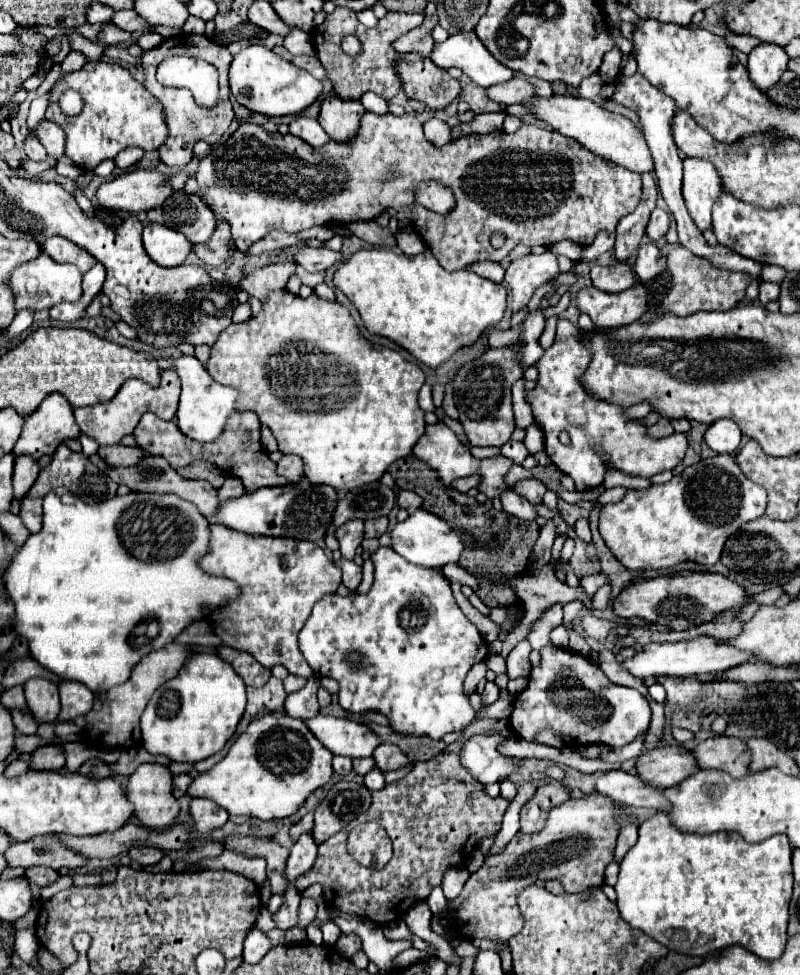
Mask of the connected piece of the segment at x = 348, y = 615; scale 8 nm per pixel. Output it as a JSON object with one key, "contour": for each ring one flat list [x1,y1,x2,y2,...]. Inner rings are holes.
{"contour":[[378,547,372,555,370,555,372,563,374,563,374,585,372,589,366,593,366,595,350,595,350,597,340,597,340,595,326,595,322,597,314,609,312,609,312,615,308,617,308,621,304,623,302,631,300,631,300,651,304,655,304,659,308,661,308,665,312,667,314,675,316,677,332,677,340,683,340,705,346,709,346,711,356,711,356,713,362,713,362,711,380,711,384,713,388,719,390,719,390,727,400,733,400,735,428,735,430,739,442,739,446,733,454,733,454,731,464,731,472,719,476,717,474,709,470,707,468,699,462,695,462,683,464,683,464,677,466,673,470,671,470,667,474,663,480,663,488,657,488,645,484,641,484,637,480,635,480,631,466,619,466,615,462,613,462,609,456,605,454,597,452,597,452,591,450,591,450,583,448,579,440,573,440,571,432,571,428,567,416,567,408,561,404,561,394,549,390,547],[356,651,360,653,360,663,362,667,356,671,352,671,352,667,348,665,348,655]]}

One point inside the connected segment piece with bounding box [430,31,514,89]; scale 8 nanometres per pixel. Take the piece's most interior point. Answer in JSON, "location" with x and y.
{"location":[463,50]}

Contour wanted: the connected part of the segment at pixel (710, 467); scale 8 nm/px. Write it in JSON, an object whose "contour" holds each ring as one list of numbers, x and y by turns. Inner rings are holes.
{"contour":[[716,455,710,459,700,459,696,465,686,467,668,483,652,485,644,491,628,491,622,501,604,505,600,511,600,535,614,557,630,571,666,569,682,561,714,565,720,559,726,539,736,533,746,521,762,517,764,509,766,491,742,475,732,455]]}

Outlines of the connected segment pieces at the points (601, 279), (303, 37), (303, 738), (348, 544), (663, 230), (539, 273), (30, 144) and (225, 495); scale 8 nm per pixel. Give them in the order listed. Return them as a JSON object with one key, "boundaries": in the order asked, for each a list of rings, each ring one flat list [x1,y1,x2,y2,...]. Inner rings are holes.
{"boundaries":[[[616,263,610,267,594,265,590,277,592,285,606,293,622,293,634,285,634,273,626,263]],[[290,25,290,33,284,39,284,47,292,53,292,55,316,55,316,49,312,45,312,37,310,33,300,31,298,27]],[[264,715,254,719,244,733,236,737,228,755,218,761,210,771,200,773,188,787,190,797,204,797,228,811,228,815,248,815,256,819,282,819,304,803,304,799,318,787,332,779,332,753,308,731,302,719,292,719,288,715]],[[352,519,336,529,336,537,340,541,340,553,344,559,354,559,356,547,362,541,362,531,364,531,364,521,360,519]],[[656,207,652,211,652,217,650,217,650,223,648,223,648,229,646,229,646,235,650,241,658,241,662,239,670,229,670,213,666,213,664,209]],[[546,251,542,255,526,255,510,263,506,269,506,283,512,289,512,315,522,311,538,287,546,285,558,275,556,255]],[[32,137,26,139,26,153,28,153,28,159,32,159,32,161,44,161,46,159,44,147]],[[226,477,224,485,218,489,218,499,224,503,224,501,234,499,234,497,240,497,240,495,244,495,244,493,246,493,246,489,244,489,244,485,242,485,240,479,236,479,236,477]]]}

